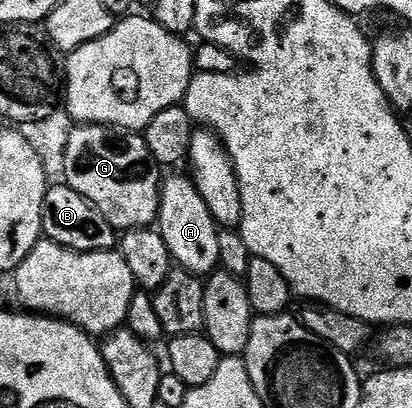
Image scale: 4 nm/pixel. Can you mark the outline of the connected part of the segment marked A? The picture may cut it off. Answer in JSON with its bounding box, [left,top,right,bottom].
[157,174,221,278]

